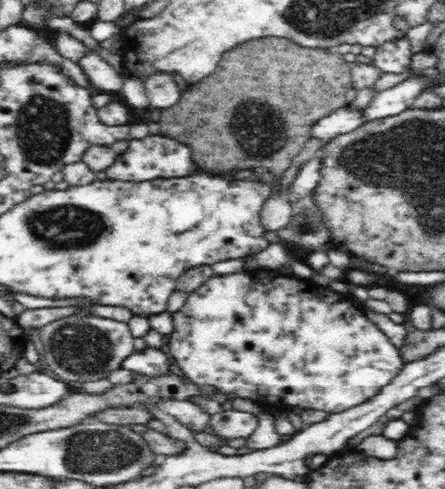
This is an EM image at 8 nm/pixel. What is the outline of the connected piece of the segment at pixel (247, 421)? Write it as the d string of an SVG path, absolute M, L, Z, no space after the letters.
M231 409L218 414L214 430L226 438L246 438L260 428L260 419L256 415Z

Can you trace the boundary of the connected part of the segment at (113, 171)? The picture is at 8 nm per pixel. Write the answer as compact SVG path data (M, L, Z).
M160 134L150 135L142 140L129 142L129 147L124 154L119 155L114 166L105 172L110 180L132 180L142 182L142 180L154 180L162 177L188 176L194 172L192 151L188 145L177 140L164 137Z

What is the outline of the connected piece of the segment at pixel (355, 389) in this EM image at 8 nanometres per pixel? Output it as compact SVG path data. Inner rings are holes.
M258 267L256 272L240 270L227 275L215 274L206 280L198 288L186 296L184 305L178 312L171 314L173 330L168 336L165 350L170 353L176 362L175 368L188 380L202 386L214 386L214 388L226 394L237 394L240 398L248 398L257 402L263 408L275 408L284 406L300 406L304 409L324 410L328 413L339 413L349 408L366 402L376 396L381 388L388 386L400 371L406 366L400 349L391 343L388 335L376 324L370 322L360 310L356 310L350 302L342 300L340 294L320 286L316 288L310 280L298 280L298 276L282 276L278 268Z

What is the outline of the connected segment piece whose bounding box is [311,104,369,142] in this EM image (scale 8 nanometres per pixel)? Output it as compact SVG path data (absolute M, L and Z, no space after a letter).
M342 105L336 108L330 116L325 116L318 120L311 129L311 135L324 137L326 142L335 136L352 132L368 122L367 108L352 108L352 106Z

